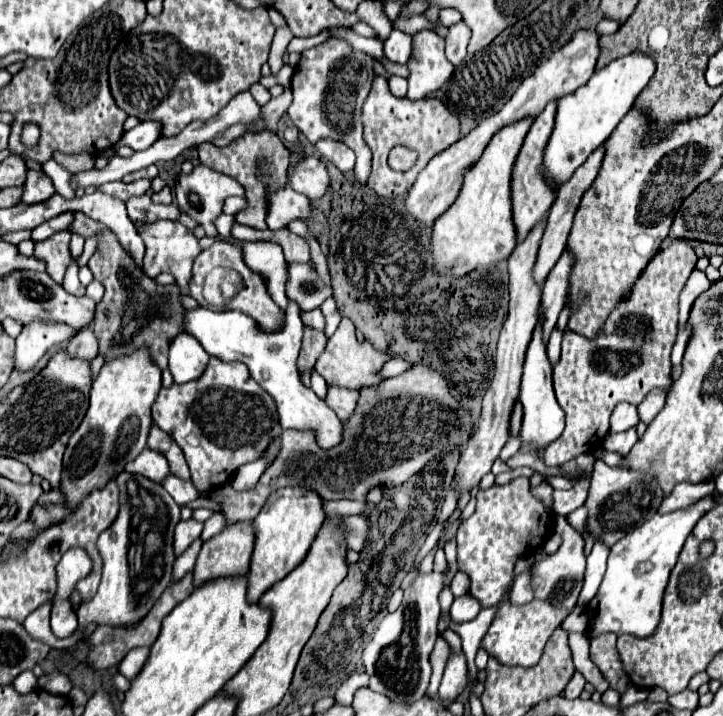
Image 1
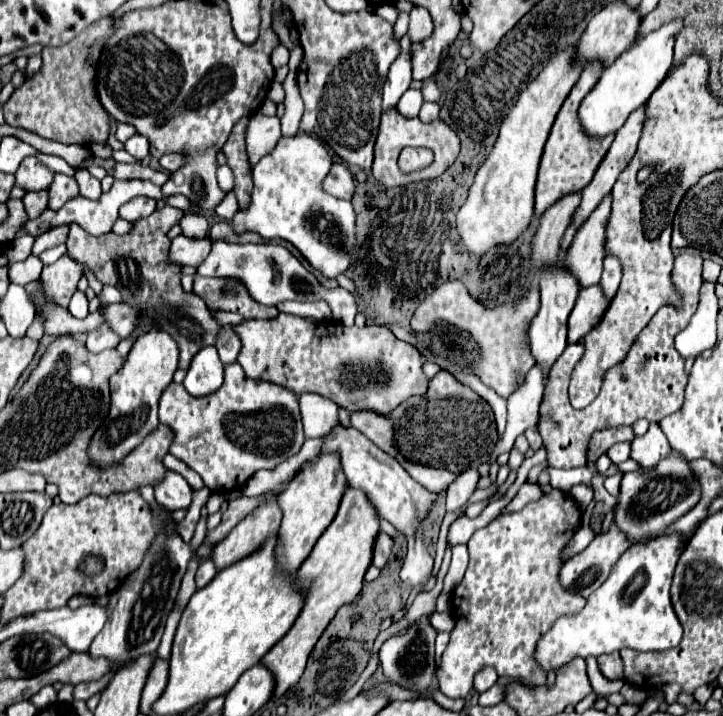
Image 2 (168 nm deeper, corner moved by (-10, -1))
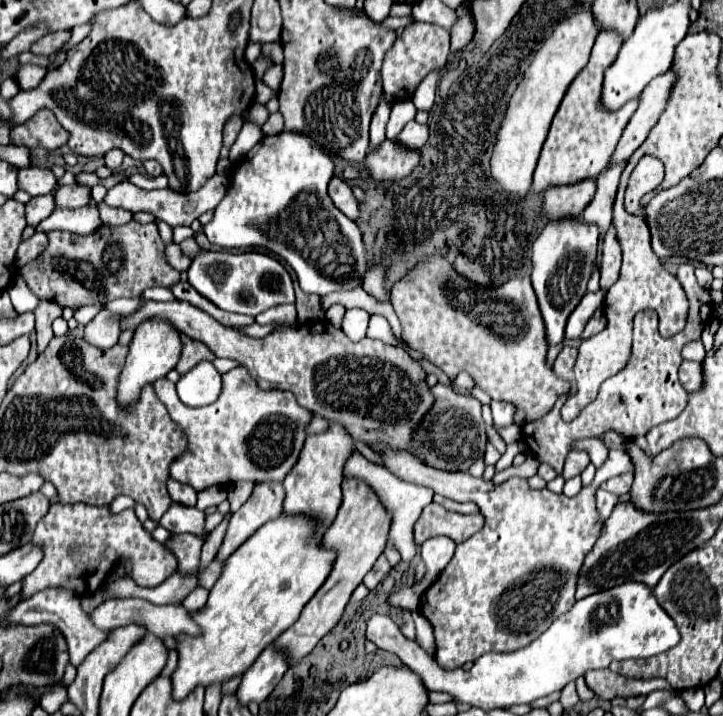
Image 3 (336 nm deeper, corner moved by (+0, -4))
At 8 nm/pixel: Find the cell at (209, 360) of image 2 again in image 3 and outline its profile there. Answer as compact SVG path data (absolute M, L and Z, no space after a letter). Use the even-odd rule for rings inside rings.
M202 360L178 380L178 396L186 406L206 406L220 394L220 374L212 362Z

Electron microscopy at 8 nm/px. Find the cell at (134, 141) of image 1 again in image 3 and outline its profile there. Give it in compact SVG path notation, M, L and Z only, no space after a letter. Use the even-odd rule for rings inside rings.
M114 148L110 152L106 152L104 160L106 160L106 166L112 168L112 170L118 170L120 164L122 164L122 158L124 158L124 152L120 148Z

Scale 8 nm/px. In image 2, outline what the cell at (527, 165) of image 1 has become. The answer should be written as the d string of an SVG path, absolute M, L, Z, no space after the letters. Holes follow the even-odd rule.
M602 61L590 63L582 71L578 83L570 91L568 99L564 101L564 105L562 105L562 109L560 109L556 121L554 121L554 127L550 131L550 137L548 137L548 143L546 143L546 149L544 149L544 155L542 155L542 163L540 163L540 173L538 173L538 183L536 183L536 211L534 211L534 215L542 215L560 197L584 189L592 181L598 165L602 163L604 155L608 153L608 149L614 141L614 135L602 137L602 139L588 137L588 133L584 133L580 119L578 119L580 101L584 99L584 95L590 93L592 85L596 85L596 79L600 79L602 71L604 71Z

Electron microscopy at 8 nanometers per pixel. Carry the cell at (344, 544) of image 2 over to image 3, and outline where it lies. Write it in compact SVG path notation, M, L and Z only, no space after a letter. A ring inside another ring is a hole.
M346 478L342 482L342 492L344 492L344 500L338 510L338 516L322 538L322 544L328 550L336 552L332 570L330 570L326 582L318 588L318 592L304 606L300 618L284 634L280 634L278 640L274 642L274 646L280 652L286 652L292 666L298 664L304 656L308 656L312 652L312 648L320 642L320 638L338 624L354 588L362 582L362 578L366 576L366 572L372 568L374 560L382 554L382 550L386 546L390 514L386 510L382 510L382 504L376 498L376 494L362 480L354 480L354 478Z

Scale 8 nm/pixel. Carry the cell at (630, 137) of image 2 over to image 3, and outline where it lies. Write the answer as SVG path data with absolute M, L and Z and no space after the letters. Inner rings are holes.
M668 72L666 76L654 78L638 98L638 108L632 114L630 122L626 124L622 138L618 140L616 150L610 156L608 168L618 166L630 158L630 154L646 140L650 128L656 124L658 116L662 114L662 108L666 104L666 96L674 84L674 74Z

